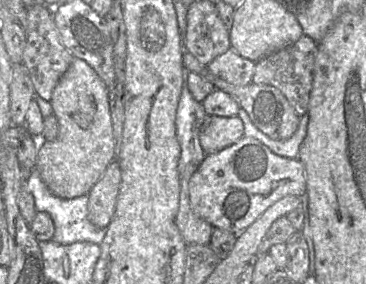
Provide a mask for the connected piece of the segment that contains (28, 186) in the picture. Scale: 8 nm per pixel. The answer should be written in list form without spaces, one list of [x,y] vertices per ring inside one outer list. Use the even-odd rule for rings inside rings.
[[[36,169],[27,171],[23,181],[23,187],[34,197],[35,208],[38,212],[47,212],[55,226],[54,236],[51,240],[62,245],[76,242],[92,242],[100,245],[105,237],[106,229],[97,228],[88,219],[88,195],[72,199],[63,199],[53,195]]]

